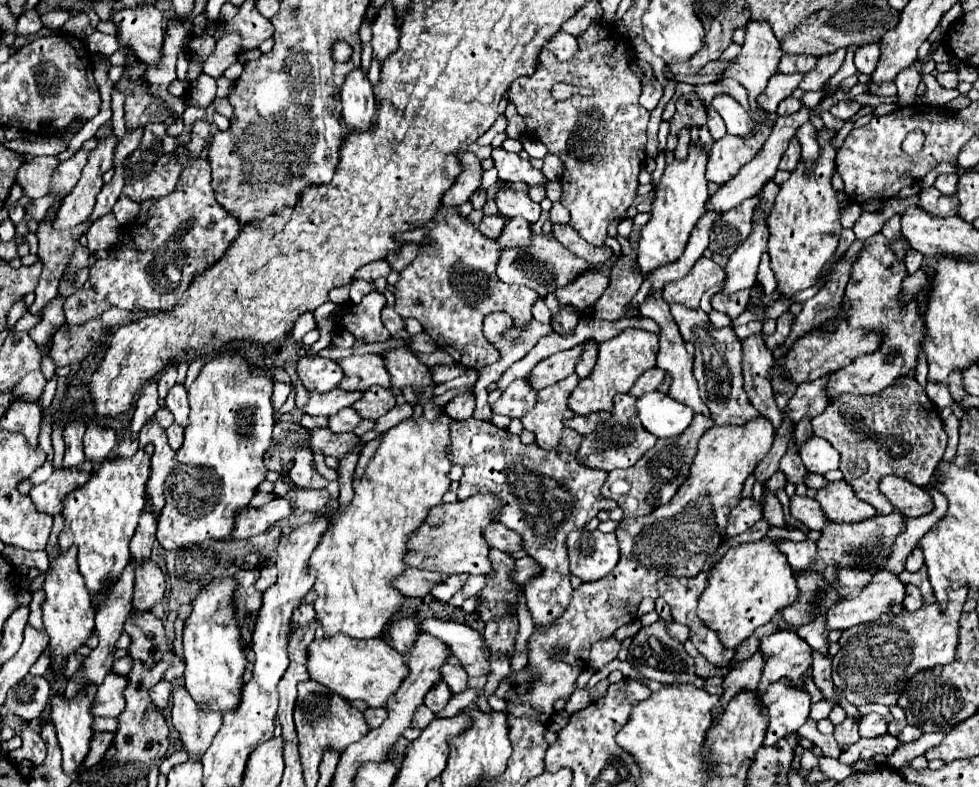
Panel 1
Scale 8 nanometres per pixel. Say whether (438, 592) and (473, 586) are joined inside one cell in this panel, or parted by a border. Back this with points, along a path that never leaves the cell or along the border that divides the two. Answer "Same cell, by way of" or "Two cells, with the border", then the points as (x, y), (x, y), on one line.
Two cells, with the border (448, 602), (451, 600), (451, 597), (455, 596), (455, 593), (461, 591), (463, 585), (465, 585), (467, 579), (469, 579), (470, 576)

